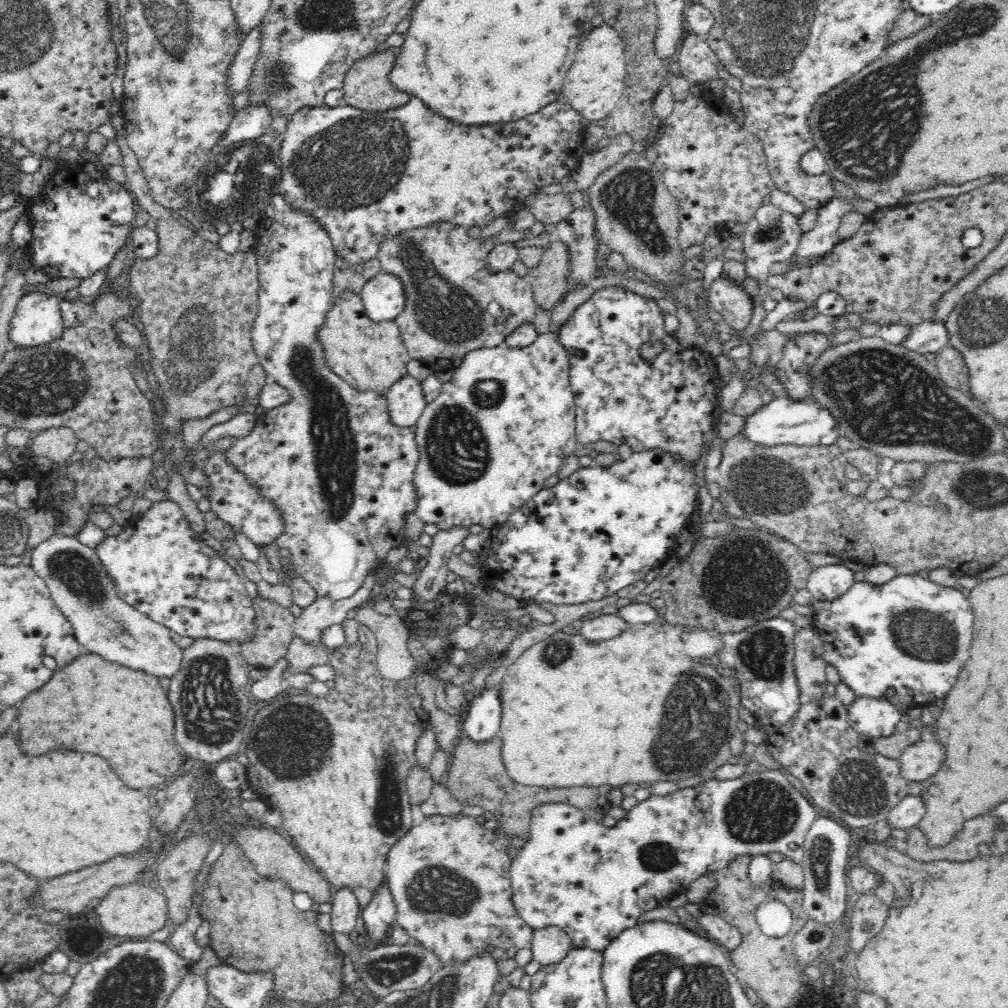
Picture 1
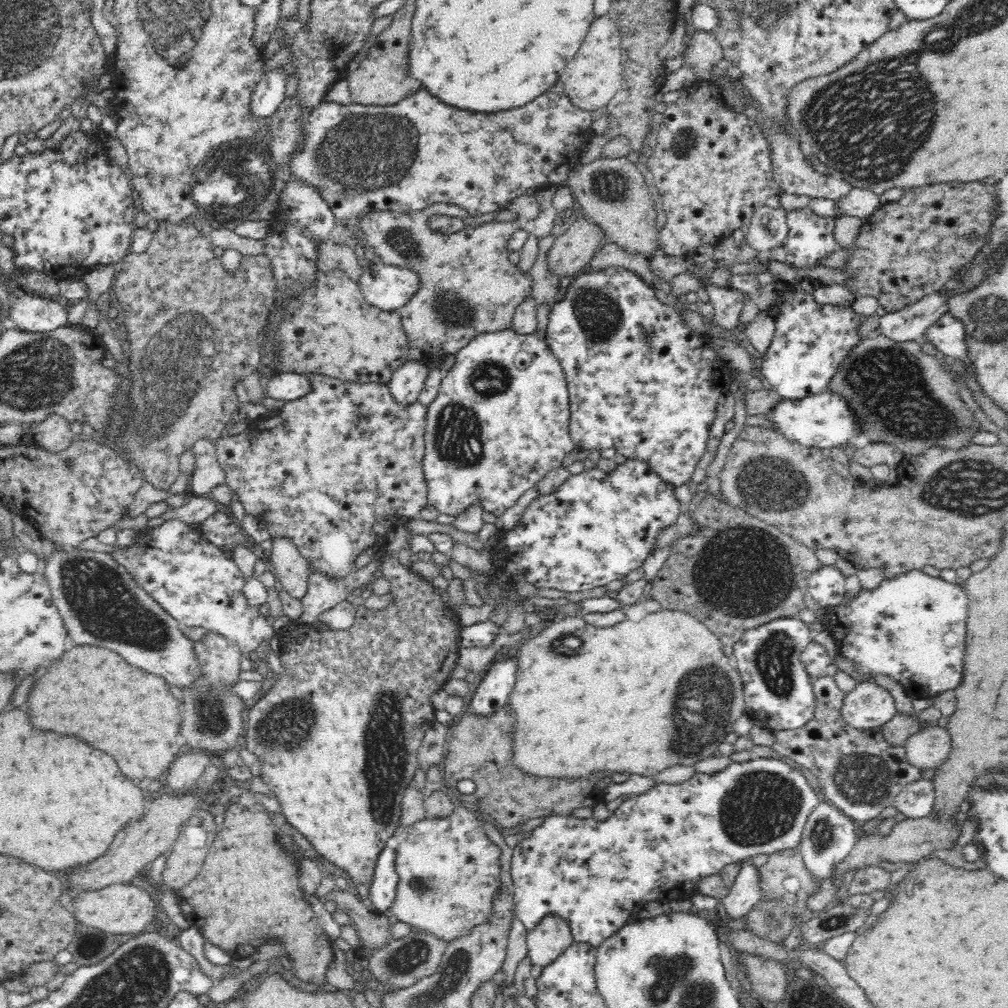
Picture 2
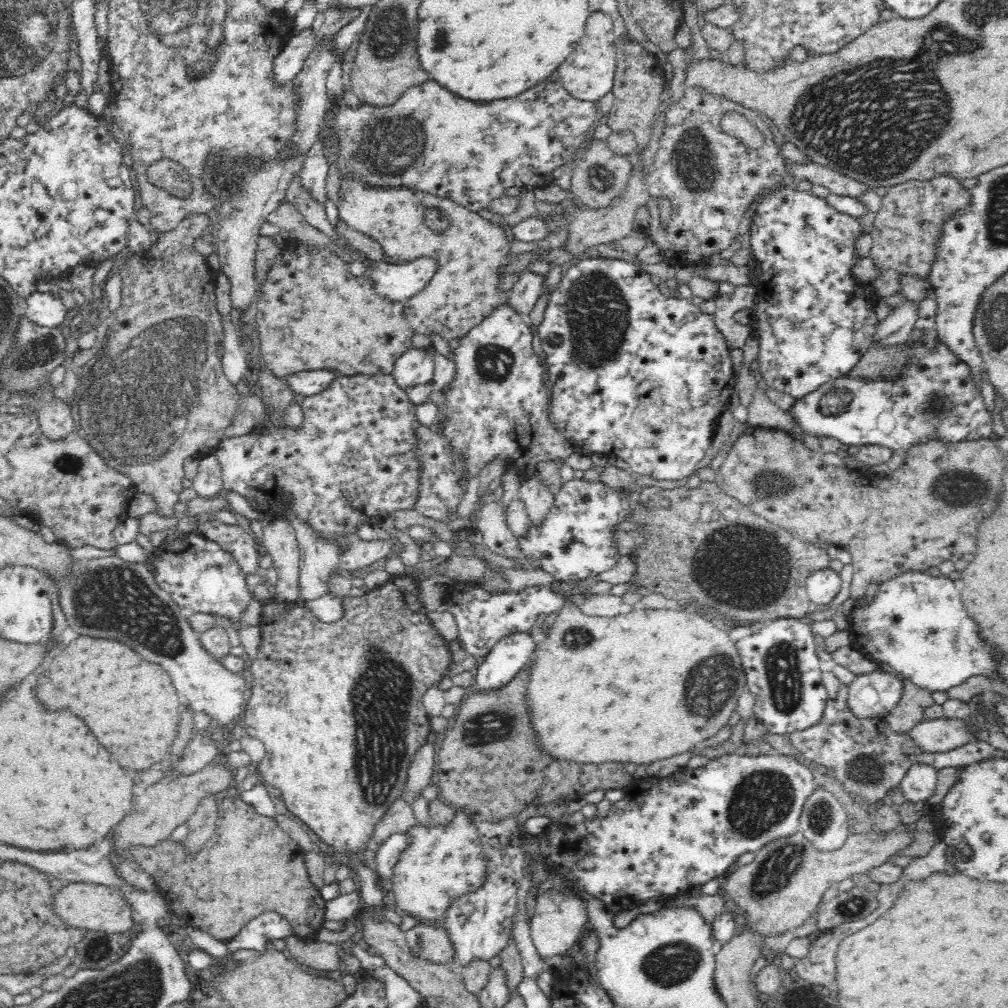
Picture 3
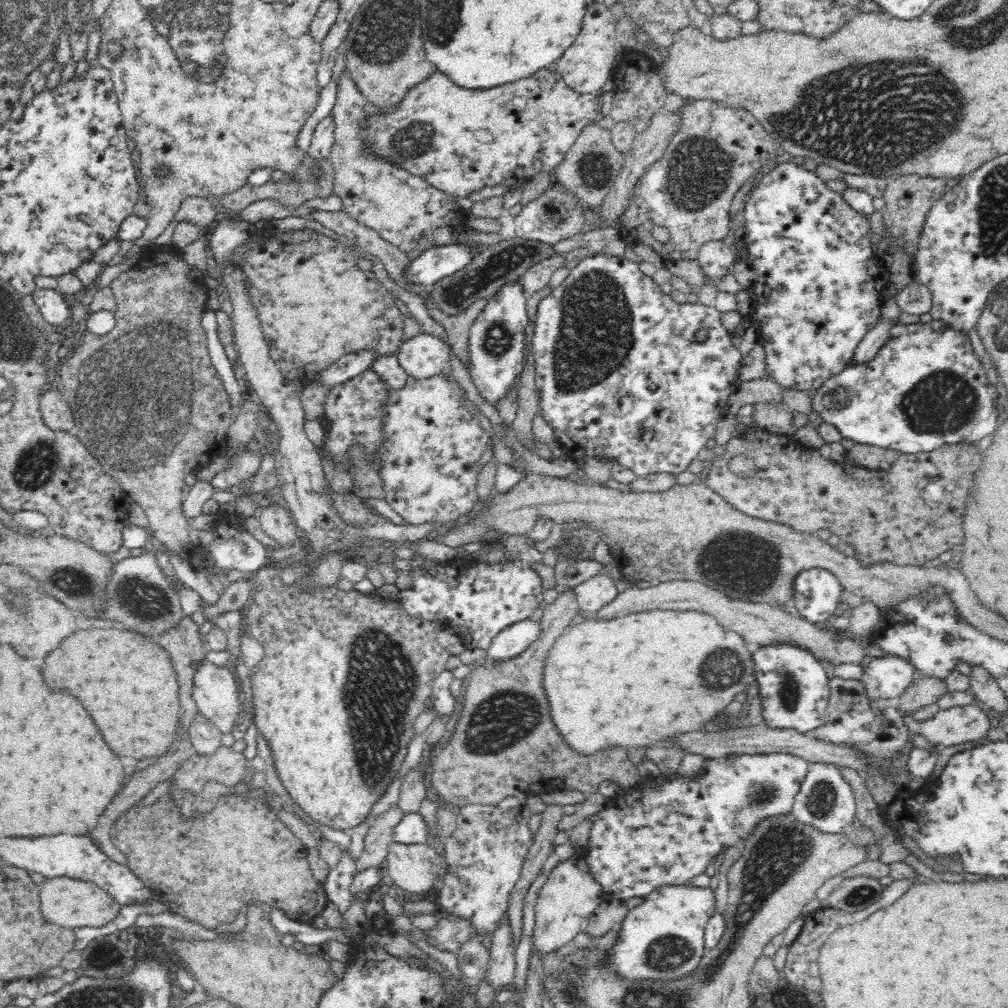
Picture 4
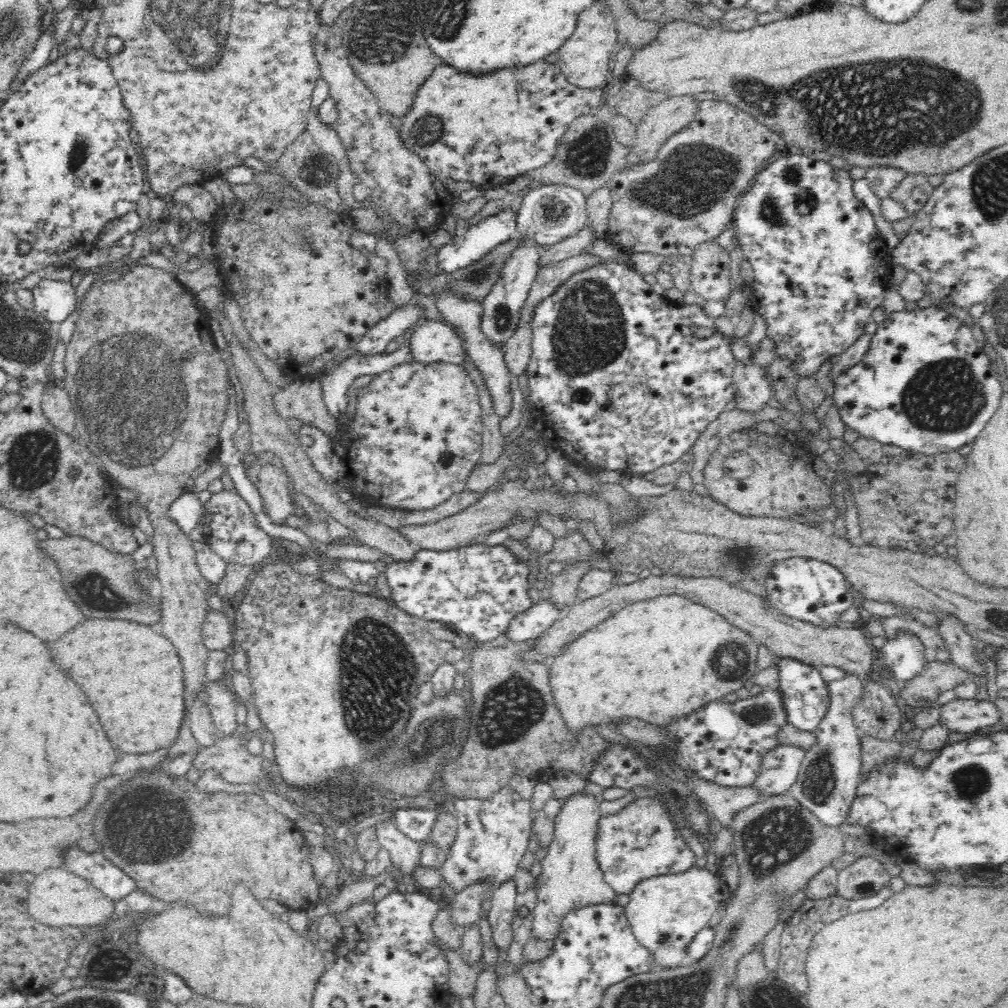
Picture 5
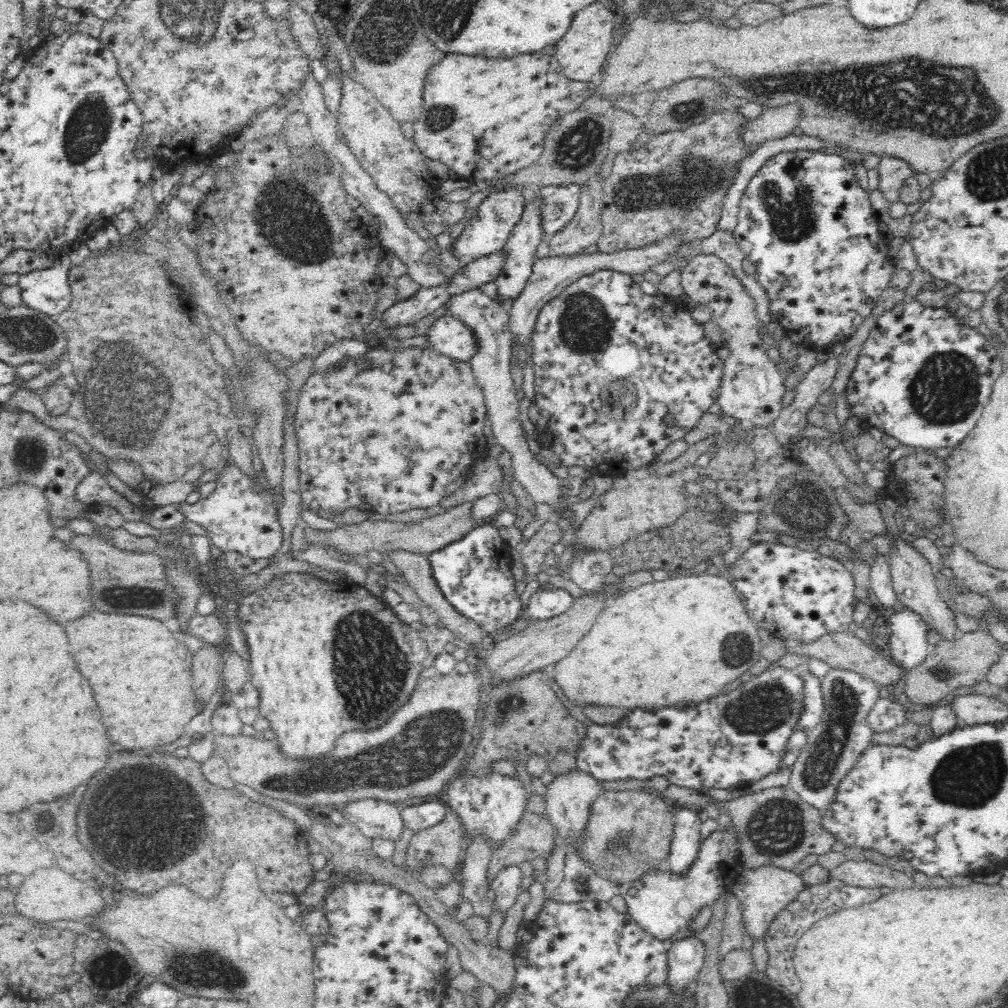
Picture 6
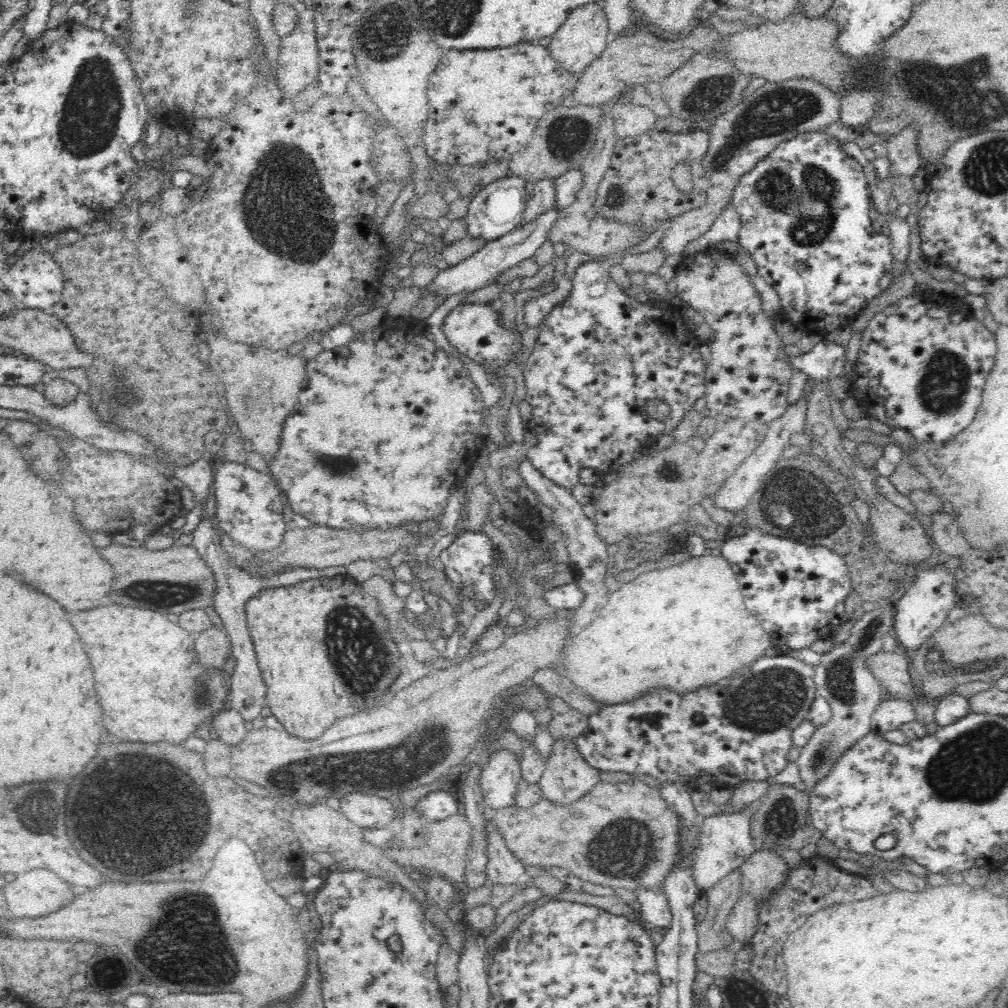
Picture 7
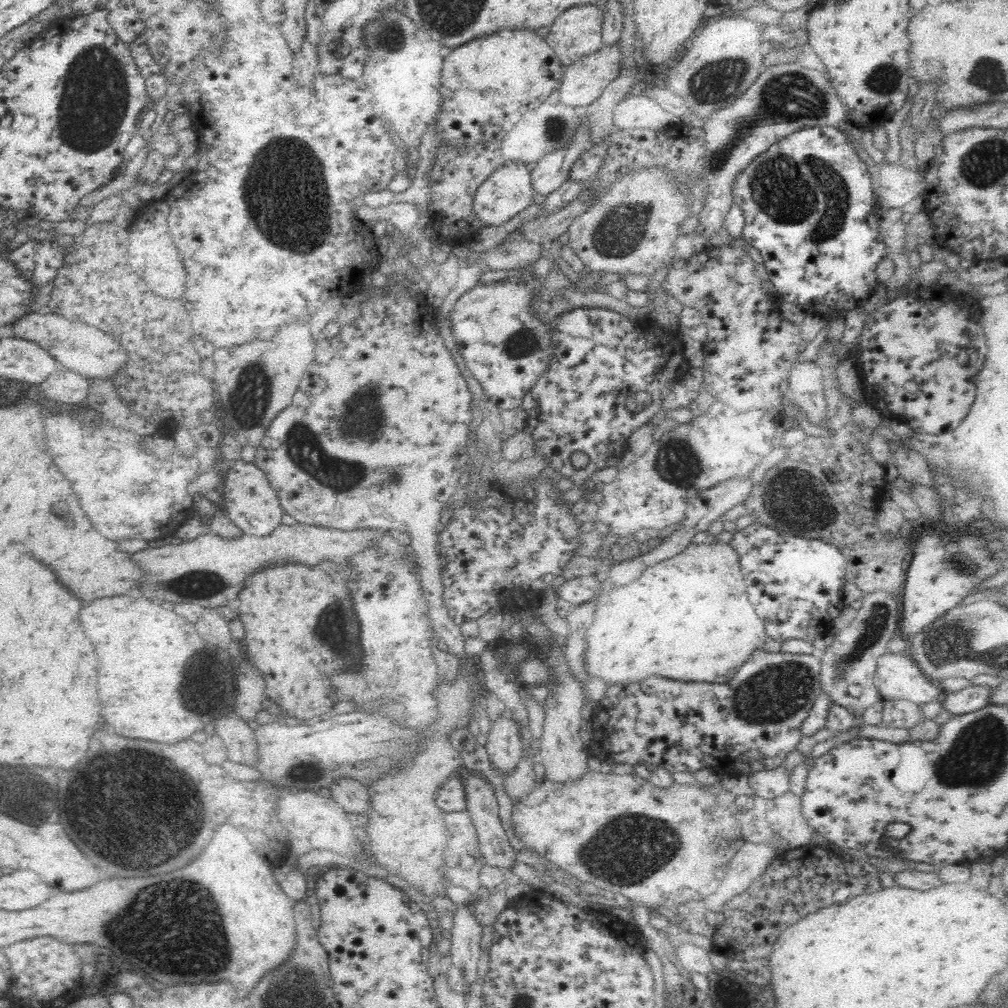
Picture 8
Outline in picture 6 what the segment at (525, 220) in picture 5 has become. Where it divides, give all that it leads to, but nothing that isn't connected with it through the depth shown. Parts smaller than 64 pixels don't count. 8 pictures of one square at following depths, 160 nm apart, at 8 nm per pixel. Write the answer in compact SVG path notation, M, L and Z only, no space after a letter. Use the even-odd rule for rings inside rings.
M568 183L544 186L539 191L539 196L544 197L542 230L553 235L572 220L579 205L581 187Z

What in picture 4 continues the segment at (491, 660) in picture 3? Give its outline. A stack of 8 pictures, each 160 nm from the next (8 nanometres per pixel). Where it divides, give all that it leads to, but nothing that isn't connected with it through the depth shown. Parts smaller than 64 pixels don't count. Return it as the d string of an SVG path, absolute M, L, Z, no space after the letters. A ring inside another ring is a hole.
M524 620L510 624L492 640L487 650L487 658L507 659L523 651L540 634L540 620Z

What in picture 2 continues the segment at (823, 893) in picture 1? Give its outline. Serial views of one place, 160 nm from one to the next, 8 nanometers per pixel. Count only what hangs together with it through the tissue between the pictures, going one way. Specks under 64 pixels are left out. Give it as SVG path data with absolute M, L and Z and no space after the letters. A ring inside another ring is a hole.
M821 797L819 804L808 815L803 828L800 845L807 868L812 870L818 879L824 879L827 882L827 886L829 886L832 883L830 882L831 878L829 878L830 872L852 850L856 841L857 836L854 832L853 820L838 807Z

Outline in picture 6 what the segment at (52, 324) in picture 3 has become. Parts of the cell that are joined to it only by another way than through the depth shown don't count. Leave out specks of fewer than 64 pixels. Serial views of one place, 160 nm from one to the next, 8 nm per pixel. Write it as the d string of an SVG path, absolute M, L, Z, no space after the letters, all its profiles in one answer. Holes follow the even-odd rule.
M61 261L52 268L22 274L17 286L26 307L53 318L69 310L71 291L68 272Z

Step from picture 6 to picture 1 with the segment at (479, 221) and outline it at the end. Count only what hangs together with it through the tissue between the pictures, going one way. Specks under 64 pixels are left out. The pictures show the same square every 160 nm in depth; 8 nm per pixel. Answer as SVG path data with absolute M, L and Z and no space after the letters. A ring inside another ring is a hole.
M385 272L370 278L359 295L367 314L375 322L394 321L404 311L406 304L403 281Z

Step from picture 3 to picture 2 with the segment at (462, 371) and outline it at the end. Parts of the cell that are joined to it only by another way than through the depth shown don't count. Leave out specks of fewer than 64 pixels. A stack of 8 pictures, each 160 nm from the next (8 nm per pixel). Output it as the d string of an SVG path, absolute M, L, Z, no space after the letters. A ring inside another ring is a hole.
M513 324L496 332L480 332L472 337L464 348L455 353L455 363L442 379L438 397L427 406L427 425L425 428L425 454L423 471L428 484L427 504L434 506L440 513L448 516L458 516L469 504L480 499L484 510L496 516L512 506L526 490L530 490L549 470L558 468L563 458L576 449L568 430L569 401L568 386L559 360L549 350L545 343L545 332L540 334L519 334Z

